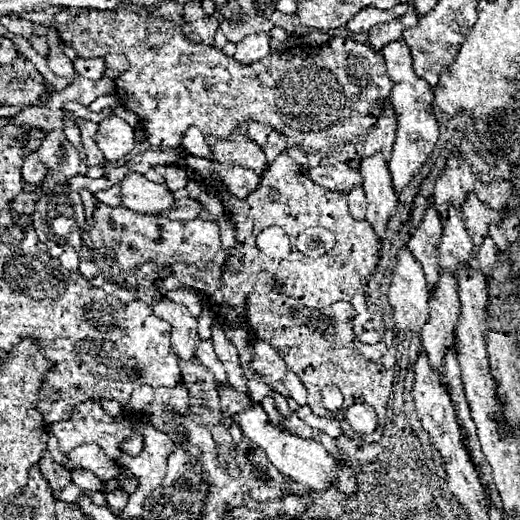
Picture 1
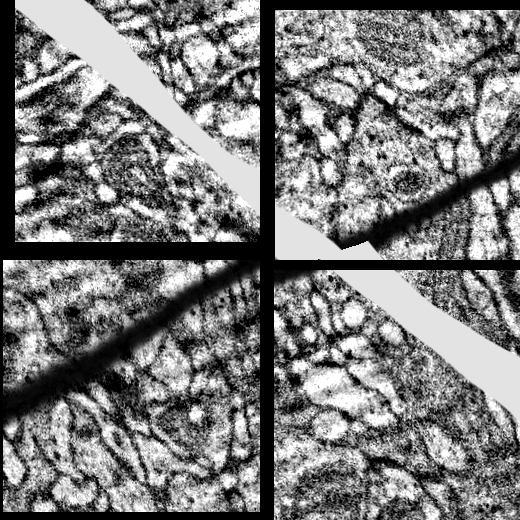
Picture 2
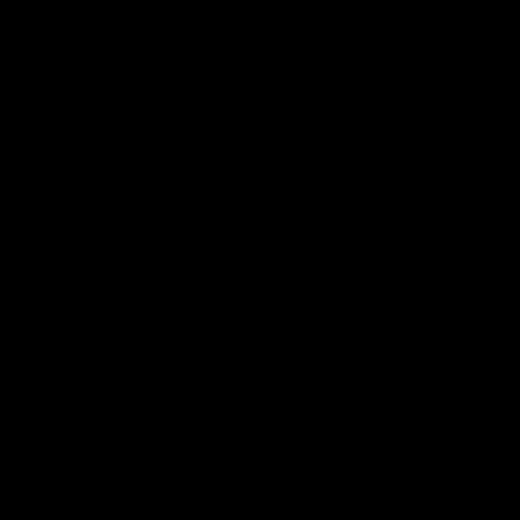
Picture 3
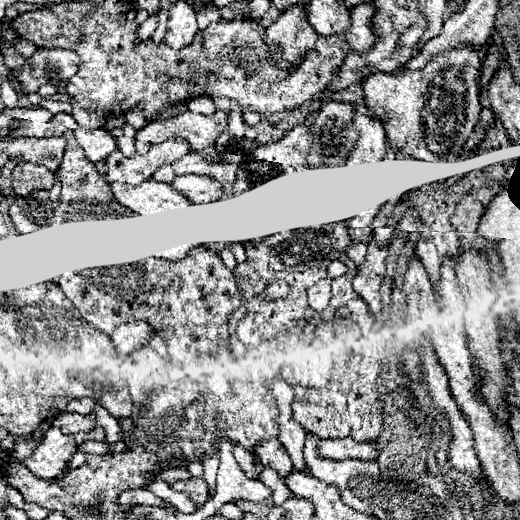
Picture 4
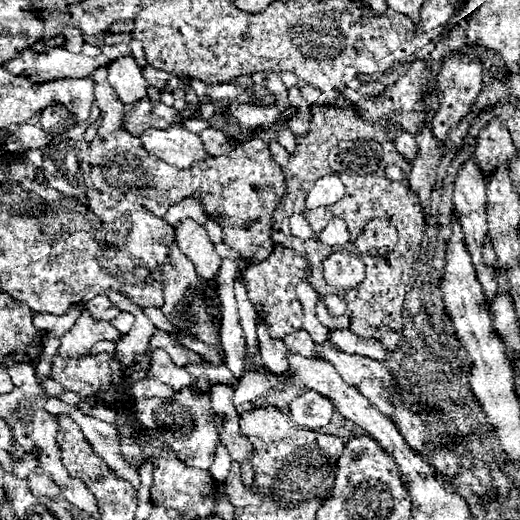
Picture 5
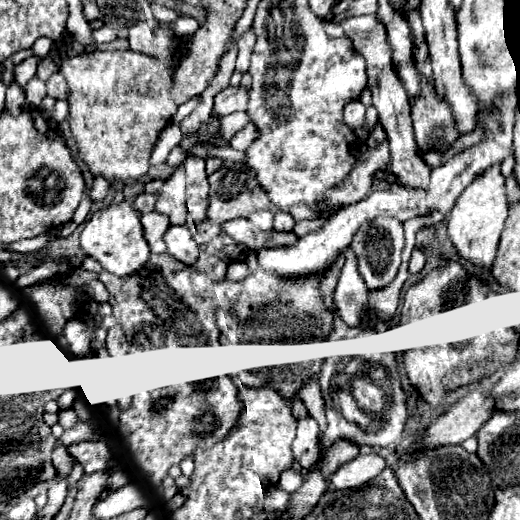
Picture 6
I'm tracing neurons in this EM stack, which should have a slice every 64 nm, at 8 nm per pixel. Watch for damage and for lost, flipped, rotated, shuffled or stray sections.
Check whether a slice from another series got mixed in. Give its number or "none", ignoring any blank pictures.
6

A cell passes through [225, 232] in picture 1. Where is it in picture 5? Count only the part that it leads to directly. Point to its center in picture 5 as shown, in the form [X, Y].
[278, 152]

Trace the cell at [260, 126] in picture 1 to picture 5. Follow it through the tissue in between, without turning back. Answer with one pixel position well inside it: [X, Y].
[271, 81]

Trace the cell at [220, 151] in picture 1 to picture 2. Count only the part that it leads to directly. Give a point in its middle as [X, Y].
[326, 89]

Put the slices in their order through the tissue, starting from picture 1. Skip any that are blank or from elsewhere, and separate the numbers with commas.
1, 2, 5, 4

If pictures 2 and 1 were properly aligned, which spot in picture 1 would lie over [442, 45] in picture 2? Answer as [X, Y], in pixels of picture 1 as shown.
[358, 105]

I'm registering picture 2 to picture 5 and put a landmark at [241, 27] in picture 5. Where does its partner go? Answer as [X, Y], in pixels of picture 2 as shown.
[313, 21]

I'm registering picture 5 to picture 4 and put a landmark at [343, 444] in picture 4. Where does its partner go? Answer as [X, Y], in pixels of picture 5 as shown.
[370, 344]

